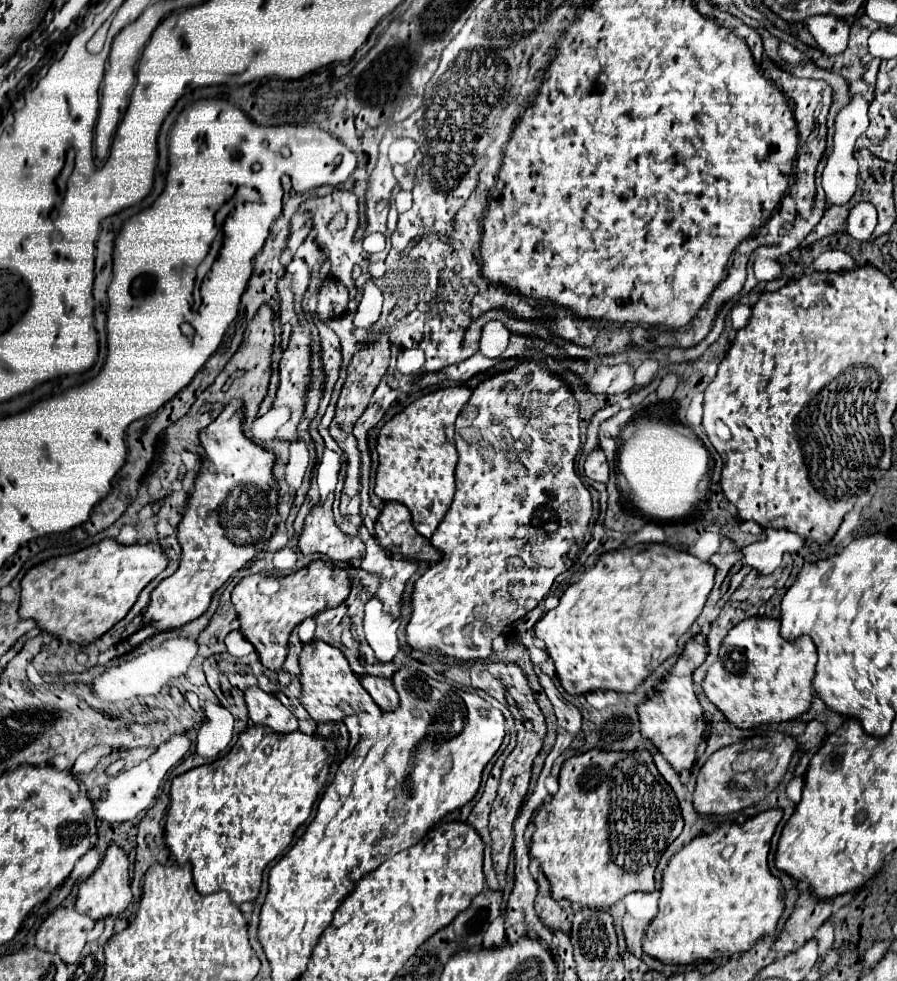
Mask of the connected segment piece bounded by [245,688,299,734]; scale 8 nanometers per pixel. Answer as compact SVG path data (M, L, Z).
M251 688L245 694L245 704L249 710L249 718L255 724L269 726L279 734L289 734L299 728L297 718L291 714L291 710L287 710L273 694Z

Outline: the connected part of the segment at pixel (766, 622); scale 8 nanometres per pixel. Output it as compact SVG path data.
M747 618L725 636L717 662L709 668L703 690L707 698L725 714L725 720L741 730L759 724L779 724L803 716L813 700L815 644L803 636L787 642L779 634L779 620Z

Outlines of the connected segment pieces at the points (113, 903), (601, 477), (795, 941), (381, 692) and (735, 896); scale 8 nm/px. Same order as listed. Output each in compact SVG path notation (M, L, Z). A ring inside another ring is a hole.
M109 846L105 858L101 860L101 866L79 886L75 910L89 916L91 920L103 920L107 916L119 916L125 912L125 908L131 902L131 888L129 888L129 860L127 854L117 846Z
M595 448L587 456L587 460L585 460L585 474L591 480L607 482L607 478L609 478L609 466L607 466L607 458L605 458L605 454L603 454L601 448Z
M805 892L795 902L793 914L787 918L781 936L777 936L773 950L791 954L811 940L817 928L831 916L831 900L817 900L811 892Z
M367 676L361 678L361 684L383 712L391 712L399 706L399 696L395 696L395 690L391 690L391 680L379 676Z
M773 808L749 818L745 824L723 824L711 834L701 834L695 842L689 842L679 850L663 874L659 912L651 920L643 936L643 952L665 964L693 964L693 962L719 962L749 950L761 936L773 934L775 926L783 914L783 886L779 878L769 872L767 854L769 842L773 838L775 826L781 820L783 812ZM733 844L735 852L729 860L721 856L721 850Z

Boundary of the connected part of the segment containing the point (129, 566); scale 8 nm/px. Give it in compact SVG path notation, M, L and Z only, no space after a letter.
M105 538L99 544L93 544L85 550L79 550L75 554L51 558L35 568L31 568L23 580L21 580L21 618L31 618L37 622L37 626L55 636L65 638L69 642L93 642L101 638L107 630L111 630L119 620L127 616L135 600L139 598L141 590L163 570L167 568L167 556L163 554L159 542L147 542L147 544L119 544L117 540Z

